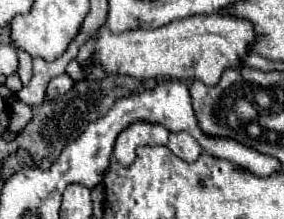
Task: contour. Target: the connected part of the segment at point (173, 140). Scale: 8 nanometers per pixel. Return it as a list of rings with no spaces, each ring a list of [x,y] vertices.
[[[185,131],[169,133],[167,147],[171,149],[171,153],[175,153],[177,157],[181,157],[185,161],[195,161],[201,155],[201,145]]]

